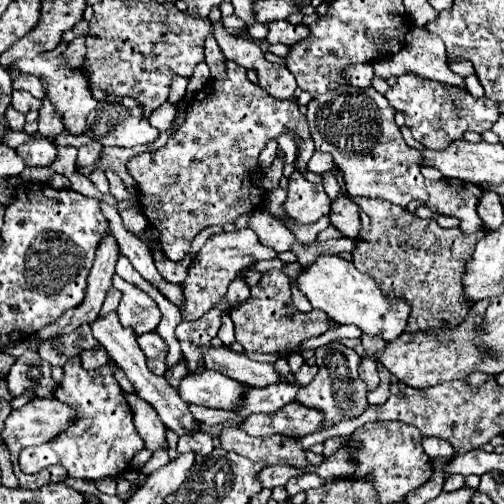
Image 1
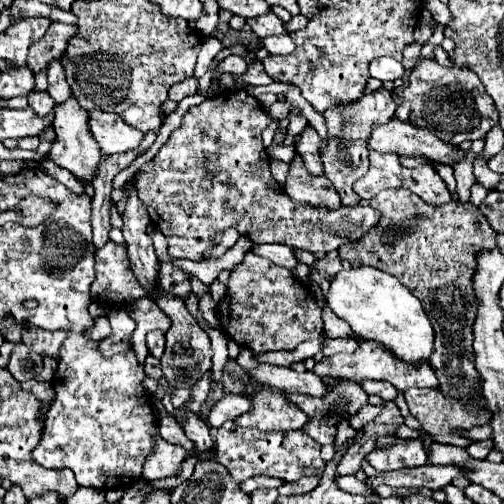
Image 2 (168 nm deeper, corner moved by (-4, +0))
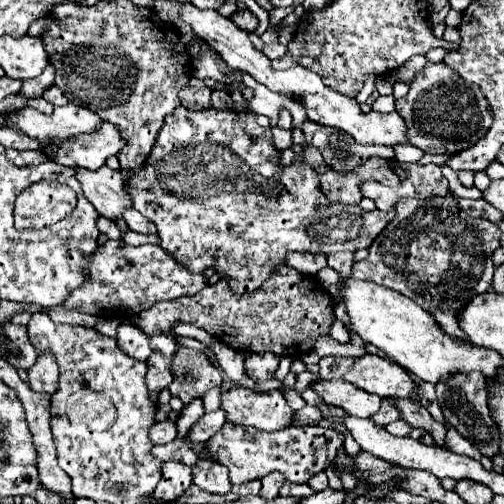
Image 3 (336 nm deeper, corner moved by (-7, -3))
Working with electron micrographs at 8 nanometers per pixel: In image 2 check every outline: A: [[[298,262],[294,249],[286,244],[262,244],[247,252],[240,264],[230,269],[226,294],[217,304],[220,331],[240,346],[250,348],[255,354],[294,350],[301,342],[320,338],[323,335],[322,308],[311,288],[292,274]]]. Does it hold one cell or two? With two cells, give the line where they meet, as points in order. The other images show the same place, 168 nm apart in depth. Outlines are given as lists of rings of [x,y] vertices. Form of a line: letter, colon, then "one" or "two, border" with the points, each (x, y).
A: two, border (250, 251), (270, 260), (290, 271)

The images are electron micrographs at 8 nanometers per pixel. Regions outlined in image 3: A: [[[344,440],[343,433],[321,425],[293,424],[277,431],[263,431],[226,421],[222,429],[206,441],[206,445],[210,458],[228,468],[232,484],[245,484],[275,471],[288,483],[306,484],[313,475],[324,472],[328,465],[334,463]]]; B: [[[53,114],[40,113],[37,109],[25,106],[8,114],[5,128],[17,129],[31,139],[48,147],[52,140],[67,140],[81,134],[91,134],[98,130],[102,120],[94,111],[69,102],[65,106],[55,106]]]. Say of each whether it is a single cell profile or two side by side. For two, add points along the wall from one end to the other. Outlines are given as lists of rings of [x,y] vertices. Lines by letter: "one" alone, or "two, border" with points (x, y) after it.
A: one
B: one

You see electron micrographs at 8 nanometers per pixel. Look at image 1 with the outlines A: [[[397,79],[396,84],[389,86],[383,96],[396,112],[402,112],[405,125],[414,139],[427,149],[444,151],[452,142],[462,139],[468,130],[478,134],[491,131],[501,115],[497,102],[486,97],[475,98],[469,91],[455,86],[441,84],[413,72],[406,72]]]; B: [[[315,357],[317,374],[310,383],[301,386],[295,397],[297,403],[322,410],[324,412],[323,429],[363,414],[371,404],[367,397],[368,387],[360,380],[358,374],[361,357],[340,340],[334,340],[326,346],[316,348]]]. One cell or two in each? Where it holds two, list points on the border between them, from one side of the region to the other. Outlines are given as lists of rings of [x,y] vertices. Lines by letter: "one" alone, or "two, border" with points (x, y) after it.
A: one
B: one

